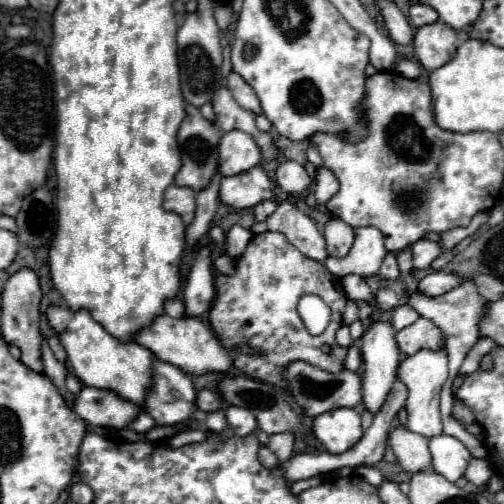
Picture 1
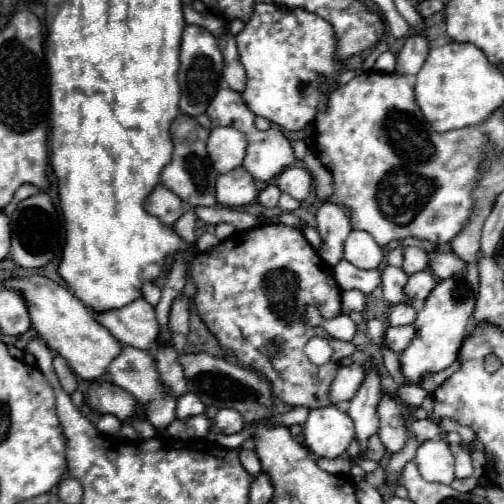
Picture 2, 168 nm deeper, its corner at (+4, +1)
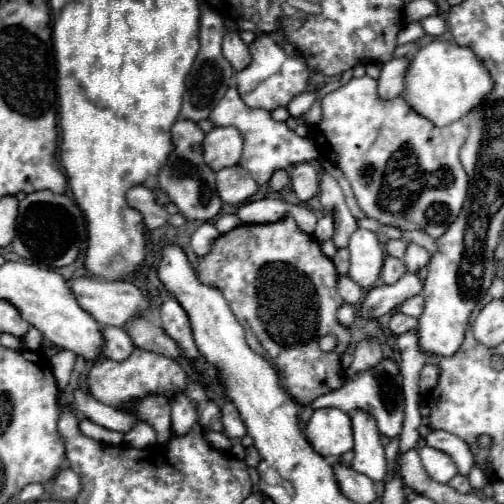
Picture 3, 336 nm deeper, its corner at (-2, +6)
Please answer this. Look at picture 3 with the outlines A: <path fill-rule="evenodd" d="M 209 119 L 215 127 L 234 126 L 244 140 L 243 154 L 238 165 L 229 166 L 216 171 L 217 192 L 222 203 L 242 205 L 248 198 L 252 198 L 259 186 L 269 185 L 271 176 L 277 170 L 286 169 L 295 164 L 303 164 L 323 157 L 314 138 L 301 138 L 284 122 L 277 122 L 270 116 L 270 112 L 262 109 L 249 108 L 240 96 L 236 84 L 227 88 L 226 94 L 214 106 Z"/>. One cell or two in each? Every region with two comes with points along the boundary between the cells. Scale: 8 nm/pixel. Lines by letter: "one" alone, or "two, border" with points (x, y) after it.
A: two, border (238, 165), (241, 165), (259, 185)

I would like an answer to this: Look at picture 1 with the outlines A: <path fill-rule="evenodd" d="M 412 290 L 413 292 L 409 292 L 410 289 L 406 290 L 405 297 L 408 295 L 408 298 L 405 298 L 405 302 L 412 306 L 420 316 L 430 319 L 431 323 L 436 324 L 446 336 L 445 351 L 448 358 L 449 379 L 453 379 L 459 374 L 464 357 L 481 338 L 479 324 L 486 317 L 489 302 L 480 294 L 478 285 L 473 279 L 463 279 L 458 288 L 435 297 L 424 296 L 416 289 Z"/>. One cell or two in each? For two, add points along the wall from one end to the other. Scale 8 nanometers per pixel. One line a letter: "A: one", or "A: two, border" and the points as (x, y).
A: one

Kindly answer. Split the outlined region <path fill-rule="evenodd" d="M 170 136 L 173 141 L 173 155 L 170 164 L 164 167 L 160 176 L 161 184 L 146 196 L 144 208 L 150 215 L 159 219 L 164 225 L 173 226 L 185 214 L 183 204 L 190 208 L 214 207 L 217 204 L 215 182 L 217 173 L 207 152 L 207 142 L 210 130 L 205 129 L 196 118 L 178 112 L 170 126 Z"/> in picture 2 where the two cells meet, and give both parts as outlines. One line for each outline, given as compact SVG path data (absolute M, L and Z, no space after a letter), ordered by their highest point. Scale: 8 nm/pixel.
M178 112L169 132L173 141L173 155L170 164L162 171L161 184L178 195L183 204L188 204L190 208L214 207L217 204L215 195L217 173L212 168L207 152L210 130L198 124L196 118Z
M159 184L146 196L144 208L164 225L173 226L185 214L183 202L173 191Z

